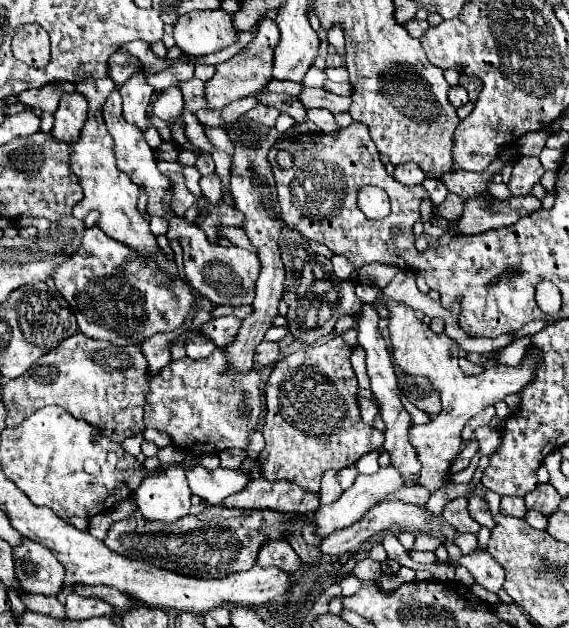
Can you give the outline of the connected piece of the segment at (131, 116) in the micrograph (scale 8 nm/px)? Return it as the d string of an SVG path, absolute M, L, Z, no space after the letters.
M135 72L119 88L119 92L121 92L121 98L123 98L123 116L127 118L127 122L145 130L145 126L149 124L145 110L149 106L149 98L153 94L153 86L147 84L145 72Z

